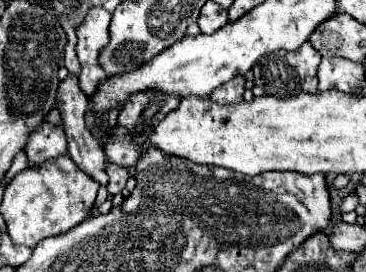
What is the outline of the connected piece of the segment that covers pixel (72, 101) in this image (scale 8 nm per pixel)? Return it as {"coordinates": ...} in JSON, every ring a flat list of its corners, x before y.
{"coordinates":[[68,76,64,82,60,82,58,86,58,96,56,96,56,104,60,106,62,112,62,126,66,130,66,140,68,140,68,152,70,158,76,162,76,166,88,174,92,180,96,180,100,186,108,184,108,176,106,176,106,156,104,150,100,148,100,140,98,136,94,136,86,124,84,124,84,114,88,108,88,96,84,96,84,92,78,86,78,78,76,76]]}

